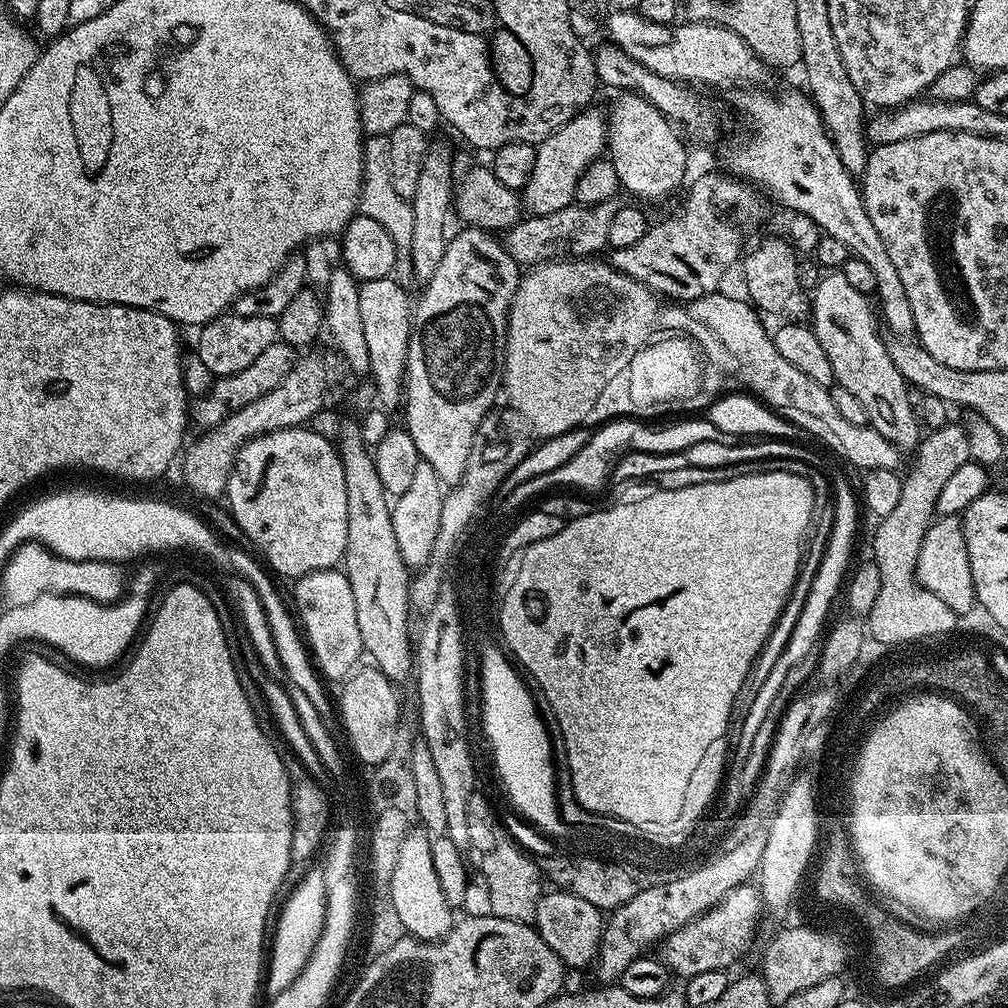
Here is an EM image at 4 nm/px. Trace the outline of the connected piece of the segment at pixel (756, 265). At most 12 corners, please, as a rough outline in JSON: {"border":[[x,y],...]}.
{"border":[[784,238],[743,253],[746,296],[800,322],[810,296]]}

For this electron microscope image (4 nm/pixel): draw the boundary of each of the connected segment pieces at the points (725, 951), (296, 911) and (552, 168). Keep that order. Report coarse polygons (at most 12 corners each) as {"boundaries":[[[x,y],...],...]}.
{"boundaries":[[[740,884],[658,945],[669,973],[728,970],[748,952],[764,899]],[[324,869],[287,893],[266,968],[274,997],[306,966],[324,925]],[[585,110],[536,150],[522,189],[533,216],[576,199],[578,178],[605,155],[603,111]]]}

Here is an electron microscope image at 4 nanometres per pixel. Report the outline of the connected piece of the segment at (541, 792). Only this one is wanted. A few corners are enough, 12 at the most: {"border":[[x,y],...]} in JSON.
{"border":[[505,649],[480,656],[482,727],[511,807],[559,838],[552,744]]}

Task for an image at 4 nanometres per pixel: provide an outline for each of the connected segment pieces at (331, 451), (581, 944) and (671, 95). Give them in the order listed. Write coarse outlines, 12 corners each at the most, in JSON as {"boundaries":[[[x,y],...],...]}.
{"boundaries":[[[311,427],[236,455],[227,500],[277,577],[336,568],[346,474]],[[545,891],[536,933],[565,969],[595,965],[606,923],[569,892]],[[604,42],[603,87],[645,96],[685,137],[717,143],[720,108],[703,91],[654,74]]]}

